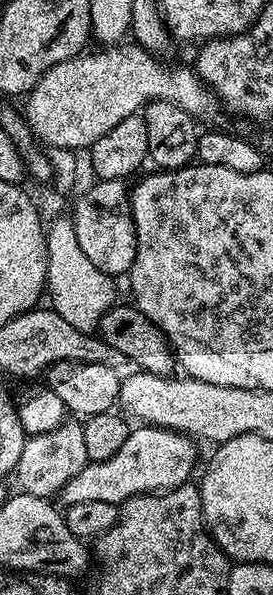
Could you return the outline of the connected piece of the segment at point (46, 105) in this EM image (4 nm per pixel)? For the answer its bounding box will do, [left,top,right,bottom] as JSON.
[24,46,220,152]

